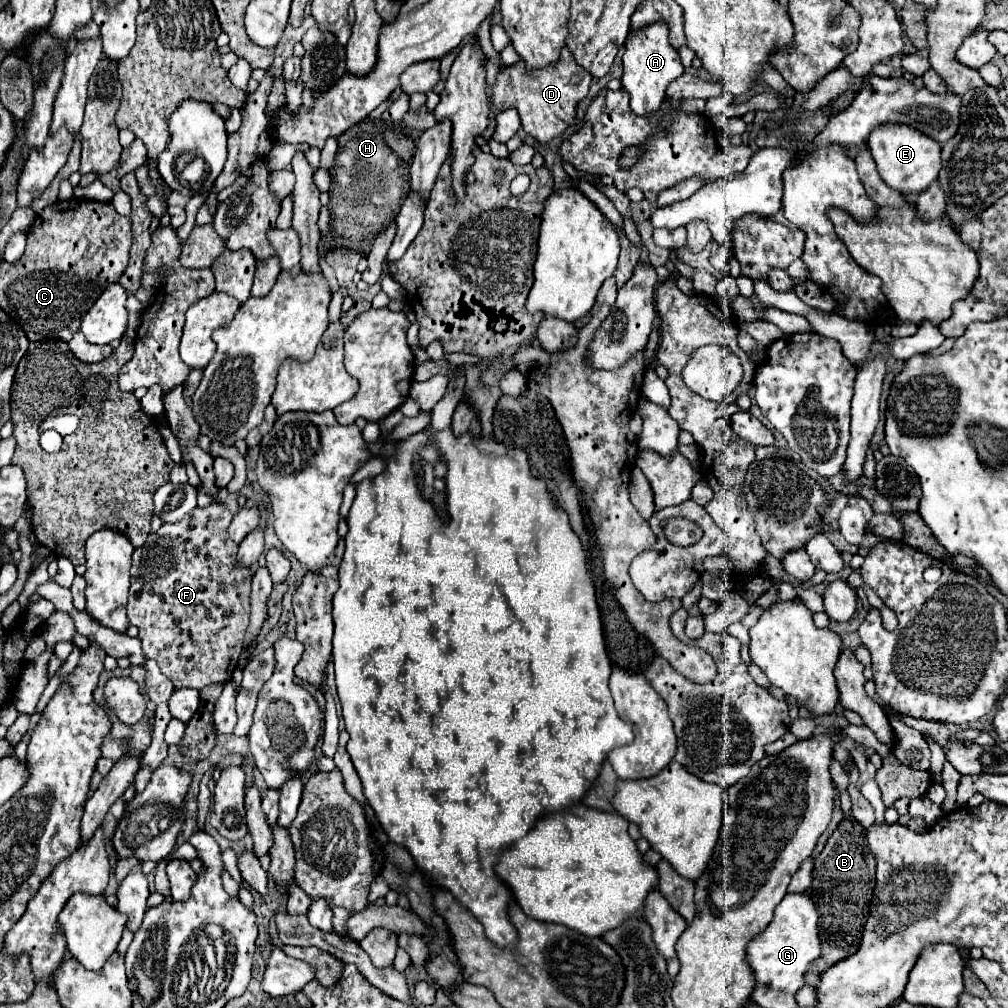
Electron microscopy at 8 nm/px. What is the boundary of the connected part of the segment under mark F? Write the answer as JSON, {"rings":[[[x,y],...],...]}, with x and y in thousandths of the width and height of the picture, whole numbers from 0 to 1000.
{"rings":[[[206,501],[202,505],[194,503],[190,505],[181,517],[177,519],[169,519],[169,521],[161,521],[155,529],[147,531],[145,541],[141,541],[141,545],[135,545],[131,551],[131,582],[129,582],[129,594],[127,594],[127,614],[131,620],[137,622],[137,634],[141,636],[141,644],[145,648],[145,652],[153,654],[159,662],[159,666],[171,676],[171,680],[175,684],[179,682],[190,682],[190,684],[200,684],[204,680],[210,678],[222,678],[230,672],[230,666],[236,660],[236,652],[240,648],[242,642],[242,632],[244,632],[244,624],[248,620],[248,564],[240,564],[234,561],[234,549],[236,549],[236,541],[232,541],[232,537],[228,537],[224,525],[230,517],[228,507],[222,501]]]}

